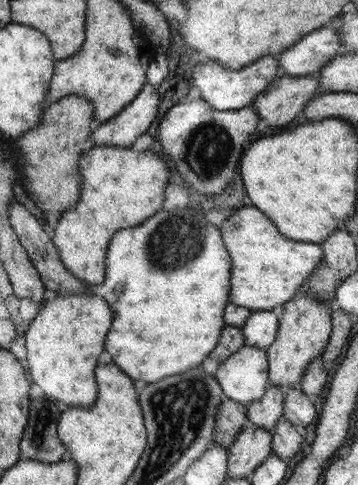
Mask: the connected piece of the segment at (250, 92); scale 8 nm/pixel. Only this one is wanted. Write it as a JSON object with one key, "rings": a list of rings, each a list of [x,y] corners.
{"rings":[[[263,56],[240,70],[232,70],[209,60],[207,63],[198,63],[192,70],[193,86],[200,91],[202,101],[216,110],[235,111],[253,105],[256,97],[279,76],[279,62],[272,56]]]}

